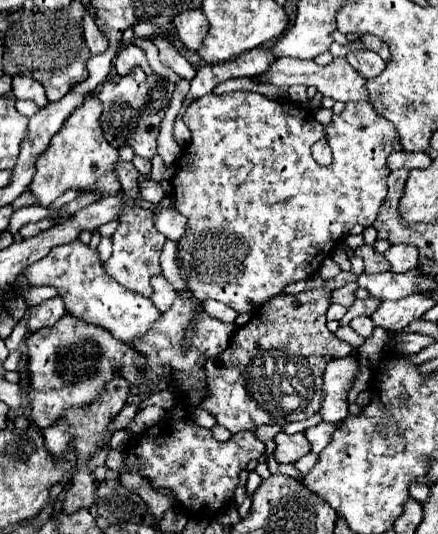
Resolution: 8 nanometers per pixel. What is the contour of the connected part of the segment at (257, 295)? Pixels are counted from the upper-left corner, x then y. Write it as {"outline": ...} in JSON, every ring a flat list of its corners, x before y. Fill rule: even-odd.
{"outline":[[231,91,225,95,203,95,201,99,195,99,189,109,185,109,183,113,183,123,189,127,191,131,191,143,189,149,185,147,183,159,179,161,179,167,175,177,173,177,173,187,175,187,175,209,185,215,189,219,187,223,187,235,185,239,177,245,179,247,179,267,181,267,181,275,187,281,187,287,193,291,193,295,199,301,207,301,207,299,215,299,221,301,229,307,233,307,237,313,251,313,253,303,255,307,263,305,265,301,269,301,273,295,279,295,283,291,285,285,307,279,311,275,315,275,323,263,323,259,327,259,333,249,335,243,343,237,345,231,349,231,353,225,363,225,369,227,373,225,379,207,385,201,387,195,387,165,385,159,393,153,393,151,401,151,395,127,383,119,370,103,367,102,348,102,345,109,340,114,334,114,327,125,323,127,321,123,317,123,313,119,313,113,309,109,299,109,293,107,289,101,275,101,269,99,261,93,253,93,253,91],[319,139,327,139,331,151,333,151,333,163,323,167,319,163,315,163,315,159,311,157,311,145]]}

